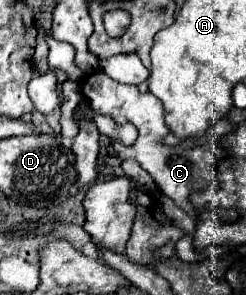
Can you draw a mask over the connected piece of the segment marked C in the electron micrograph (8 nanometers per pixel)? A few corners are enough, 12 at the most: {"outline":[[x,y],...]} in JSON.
{"outline":[[104,71],[80,83],[98,115],[138,129],[134,145],[110,139],[180,209],[216,183],[214,143],[170,147],[162,101]]}

